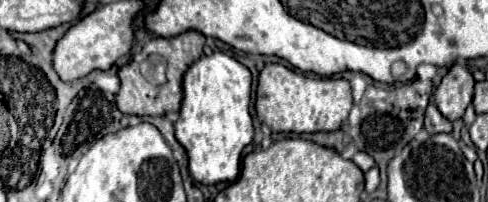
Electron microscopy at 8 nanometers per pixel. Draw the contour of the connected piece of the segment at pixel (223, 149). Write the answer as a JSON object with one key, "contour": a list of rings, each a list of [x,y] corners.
{"contour":[[[215,52],[201,56],[183,76],[183,100],[175,138],[187,152],[189,174],[201,184],[233,182],[239,174],[243,148],[253,140],[253,122],[249,114],[251,72],[235,58]]]}

